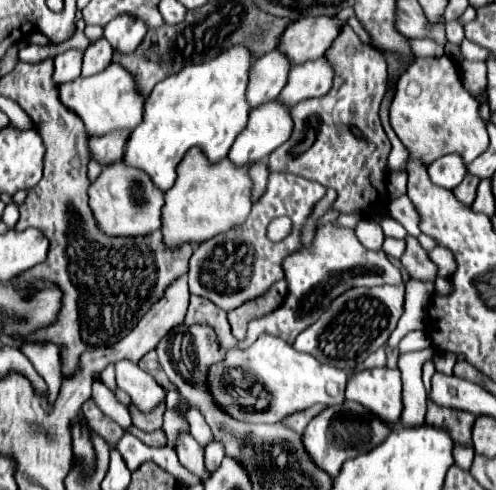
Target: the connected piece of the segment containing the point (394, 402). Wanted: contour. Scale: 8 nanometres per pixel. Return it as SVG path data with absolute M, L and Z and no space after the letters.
M370 368L350 374L346 400L374 410L390 424L398 424L402 414L402 380L398 368Z

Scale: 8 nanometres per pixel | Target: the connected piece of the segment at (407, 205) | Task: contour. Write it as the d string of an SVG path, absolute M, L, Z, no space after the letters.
M400 196L396 200L392 200L388 204L388 210L392 214L392 218L396 218L408 232L408 236L418 238L420 230L418 230L418 212L414 212L414 204L408 200L408 196Z

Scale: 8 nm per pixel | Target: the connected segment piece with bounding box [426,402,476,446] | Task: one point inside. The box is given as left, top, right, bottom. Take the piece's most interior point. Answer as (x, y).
(459, 424)

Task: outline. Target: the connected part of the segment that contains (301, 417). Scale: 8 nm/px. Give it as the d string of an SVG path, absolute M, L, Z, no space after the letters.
M314 406L314 408L310 408L310 410L304 410L302 414L292 414L290 418L286 418L286 422L284 422L284 424L292 426L292 430L298 430L298 434L302 434L302 432L304 432L304 428L308 426L310 418L314 418L320 410L322 410L322 406Z

